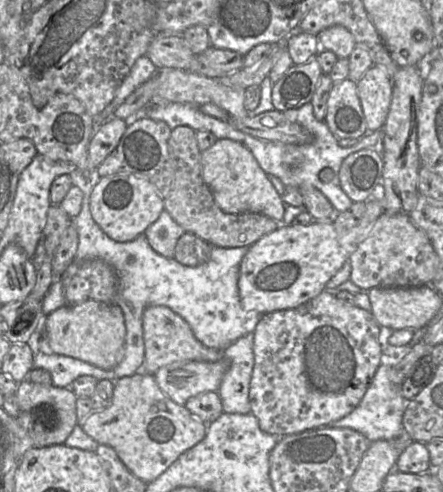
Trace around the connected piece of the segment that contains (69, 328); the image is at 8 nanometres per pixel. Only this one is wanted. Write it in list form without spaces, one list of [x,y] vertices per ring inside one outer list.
[[[95,300],[64,305],[45,317],[42,337],[55,354],[77,358],[101,369],[110,370],[124,357],[126,327],[123,311],[116,303]]]

